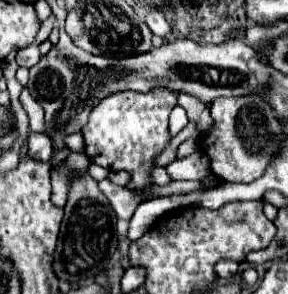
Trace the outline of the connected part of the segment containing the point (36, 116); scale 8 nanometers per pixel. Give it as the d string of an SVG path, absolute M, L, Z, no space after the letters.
M22 90L22 94L20 94L20 104L22 104L22 108L28 112L30 130L32 130L32 132L42 132L42 134L46 134L46 128L44 128L44 110L42 110L42 106L30 96L28 90Z

